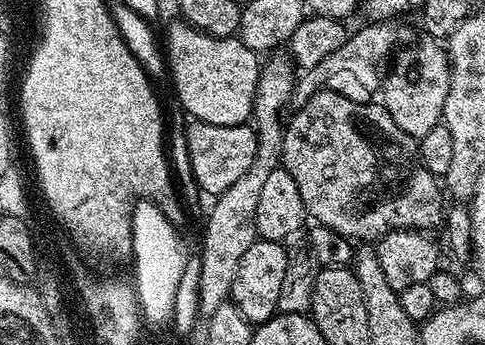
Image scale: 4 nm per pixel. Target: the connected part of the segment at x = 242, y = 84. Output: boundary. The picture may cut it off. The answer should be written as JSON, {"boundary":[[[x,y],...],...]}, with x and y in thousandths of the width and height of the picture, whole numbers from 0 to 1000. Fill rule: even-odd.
{"boundary":[[[363,58],[346,87],[342,188],[381,325],[398,330],[402,351],[443,365],[501,365],[520,342],[540,180],[493,107],[437,110],[386,64]]]}

